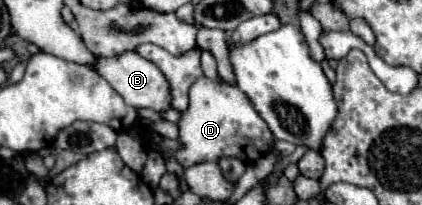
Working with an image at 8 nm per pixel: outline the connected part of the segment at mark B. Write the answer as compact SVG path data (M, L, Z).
M126 51L120 57L98 59L96 71L122 95L122 99L128 105L132 105L136 109L148 107L148 109L154 109L158 113L170 109L170 83L166 81L162 71L154 63L150 63L148 59L142 59L138 53Z

